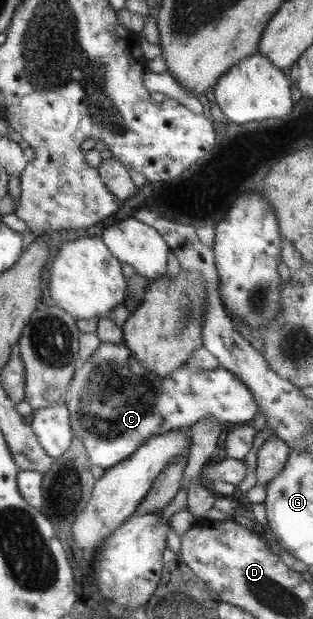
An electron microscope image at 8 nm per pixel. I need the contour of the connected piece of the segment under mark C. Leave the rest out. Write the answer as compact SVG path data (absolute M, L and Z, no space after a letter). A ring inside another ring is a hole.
M123 343L98 344L95 352L82 364L67 387L65 405L69 413L69 424L72 433L84 444L91 465L107 470L119 461L132 455L133 451L146 439L160 435L171 429L188 429L198 418L212 416L220 423L244 423L250 421L257 413L257 404L252 393L230 371L217 367L208 371L190 371L181 365L170 375L158 377L146 371L131 357Z

